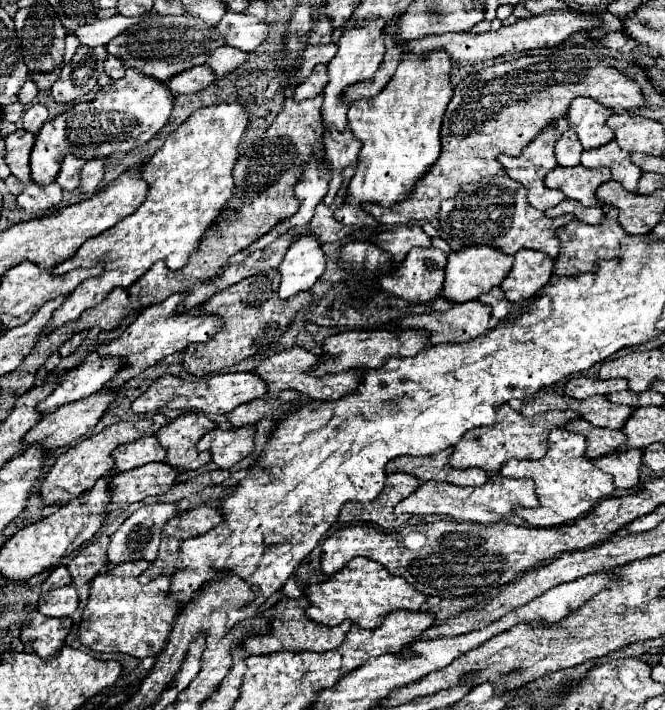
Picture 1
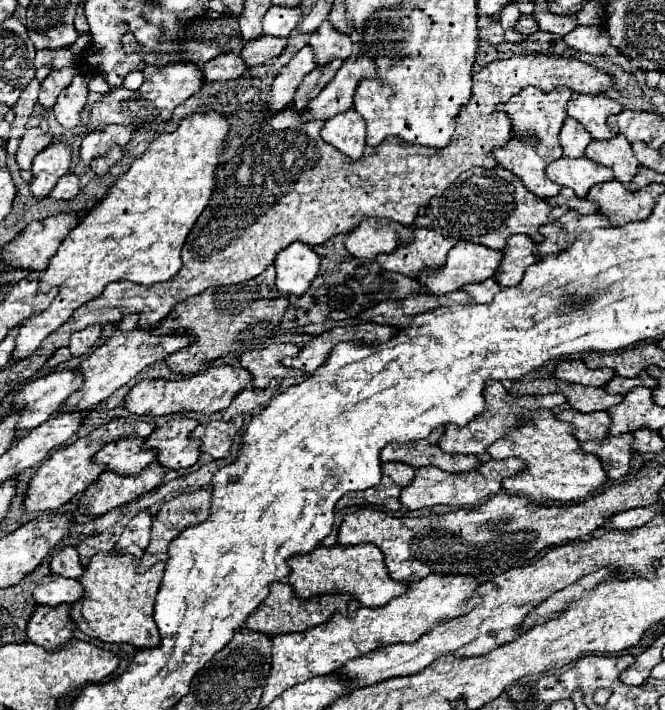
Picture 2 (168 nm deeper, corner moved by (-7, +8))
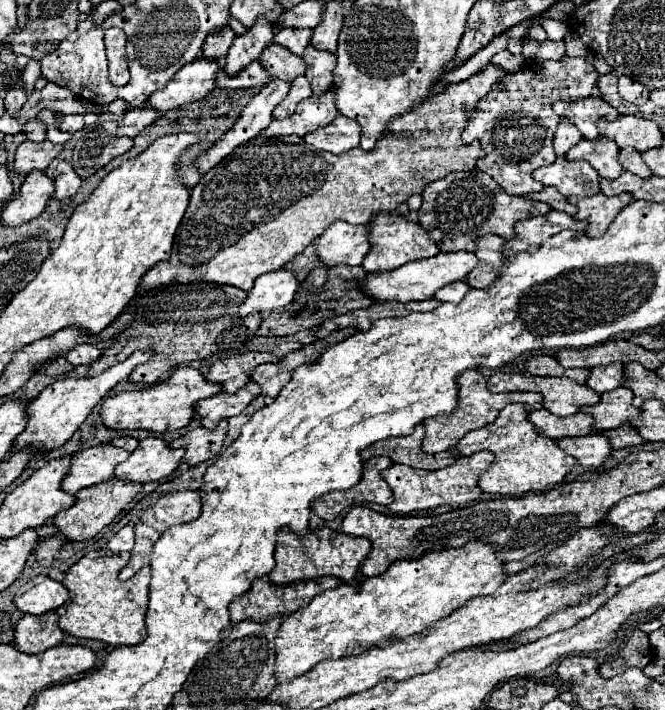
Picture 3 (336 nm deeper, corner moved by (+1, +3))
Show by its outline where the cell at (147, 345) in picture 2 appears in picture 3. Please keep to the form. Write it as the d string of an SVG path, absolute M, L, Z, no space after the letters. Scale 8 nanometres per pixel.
M135 351L123 363L117 363L99 375L93 375L93 377L85 375L79 379L65 375L65 377L57 379L55 383L51 383L49 387L45 387L39 393L39 397L33 403L29 403L29 427L25 427L25 431L17 437L13 451L19 451L27 445L31 445L35 451L37 449L51 451L51 449L61 447L75 433L75 429L87 419L87 415L93 411L93 407L109 393L109 389L113 389L117 383L127 379L137 365L145 363L145 359L149 359L153 355L155 355L153 351Z

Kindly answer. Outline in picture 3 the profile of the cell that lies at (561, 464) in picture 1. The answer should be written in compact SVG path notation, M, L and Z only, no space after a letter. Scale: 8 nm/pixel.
M511 403L499 413L495 423L477 431L469 431L469 435L465 435L457 445L457 451L461 455L475 455L479 451L495 453L493 467L489 467L489 471L485 471L479 479L479 487L485 493L521 497L529 491L547 491L549 487L563 483L569 471L577 465L577 459L565 455L565 451L557 447L553 439L539 433L527 415L529 413L523 403Z

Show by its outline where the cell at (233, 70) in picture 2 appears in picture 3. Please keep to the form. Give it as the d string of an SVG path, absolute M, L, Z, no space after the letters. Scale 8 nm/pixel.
M259 61L249 63L243 71L239 71L239 75L227 75L225 69L217 71L215 77L215 85L217 87L225 87L225 89L247 89L247 87L257 87L257 85L265 85L269 83L271 77L269 73L261 67Z

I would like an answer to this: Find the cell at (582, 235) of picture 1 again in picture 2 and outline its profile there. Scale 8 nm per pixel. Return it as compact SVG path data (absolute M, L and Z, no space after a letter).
M569 210L557 222L549 222L549 224L541 226L539 232L545 240L537 244L537 256L545 258L545 256L551 256L551 254L557 254L563 248L567 248L573 242L573 238L577 238L583 230L593 230L597 226L607 228L611 224L603 214L581 216L573 210Z

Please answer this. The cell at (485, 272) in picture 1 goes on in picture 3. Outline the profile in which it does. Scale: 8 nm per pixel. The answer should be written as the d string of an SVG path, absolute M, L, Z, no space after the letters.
M457 251L457 253L439 253L435 257L429 257L425 261L413 261L397 267L397 271L383 271L383 273L371 273L371 277L365 281L365 291L373 295L379 301L423 301L431 299L433 293L449 283L463 281L471 269L477 267L475 253Z

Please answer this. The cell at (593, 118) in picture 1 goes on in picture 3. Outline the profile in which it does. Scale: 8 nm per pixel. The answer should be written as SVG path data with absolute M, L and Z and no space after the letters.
M585 97L577 101L557 101L553 103L553 111L559 117L569 119L573 125L579 127L585 139L597 139L597 121L607 119L615 121L619 117L617 109L613 109L609 103L605 103L601 97Z

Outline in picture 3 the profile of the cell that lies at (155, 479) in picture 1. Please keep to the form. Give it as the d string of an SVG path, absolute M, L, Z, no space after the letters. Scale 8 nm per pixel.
M111 479L109 483L97 483L93 487L85 487L75 495L77 503L73 507L57 513L53 523L55 523L55 527L59 527L61 533L65 533L69 537L69 541L87 541L91 537L95 537L97 533L101 533L107 525L111 525L111 521L137 497L137 493L141 489L143 489L141 483L123 481L123 479Z

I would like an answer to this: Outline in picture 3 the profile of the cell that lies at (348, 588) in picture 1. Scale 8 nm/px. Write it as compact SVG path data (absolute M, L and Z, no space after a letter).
M321 529L317 533L311 531L309 537L297 539L291 531L281 531L277 535L277 547L275 547L275 569L269 573L271 583L275 585L287 585L303 579L319 579L319 577L337 577L343 583L351 587L359 587L359 571L361 563L369 557L371 553L371 543L363 537L353 537L345 535L341 531L331 531L331 529Z

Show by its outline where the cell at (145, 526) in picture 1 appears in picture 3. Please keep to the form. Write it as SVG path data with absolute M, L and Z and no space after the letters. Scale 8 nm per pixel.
M123 527L121 531L117 531L109 539L107 549L113 551L113 553L123 553L123 551L131 551L133 549L133 543L135 543L135 531L131 527Z

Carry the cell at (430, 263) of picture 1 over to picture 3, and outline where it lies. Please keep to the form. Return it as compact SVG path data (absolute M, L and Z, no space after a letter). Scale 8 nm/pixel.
M381 213L373 217L373 223L369 223L371 229L371 239L373 239L373 247L367 253L367 257L363 259L363 267L369 273L377 273L377 271L391 271L397 269L401 265L405 265L407 261L417 261L417 259L427 259L427 257L435 257L439 255L439 247L429 239L427 231L423 231L423 227L419 223L413 223L397 213Z

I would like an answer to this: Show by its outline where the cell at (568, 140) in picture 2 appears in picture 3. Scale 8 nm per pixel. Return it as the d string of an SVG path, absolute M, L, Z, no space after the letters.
M561 119L557 131L555 131L555 139L553 139L553 147L555 147L555 153L557 157L565 157L565 153L577 145L579 141L583 139L583 135L579 133L579 129L567 121L567 119Z

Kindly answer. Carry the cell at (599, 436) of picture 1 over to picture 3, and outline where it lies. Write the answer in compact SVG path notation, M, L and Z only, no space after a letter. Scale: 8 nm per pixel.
M537 409L529 413L533 421L547 437L559 441L563 437L583 437L593 431L593 419L589 413L579 413L573 417L557 417L547 409Z

